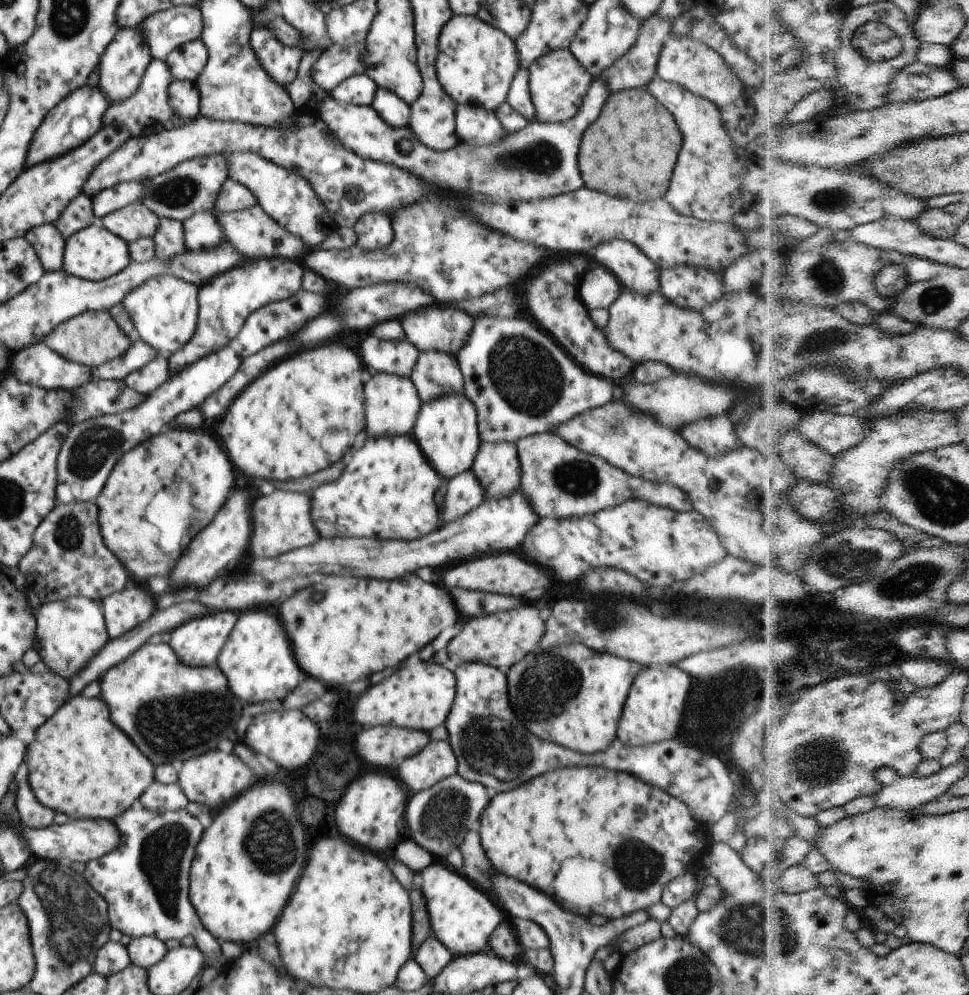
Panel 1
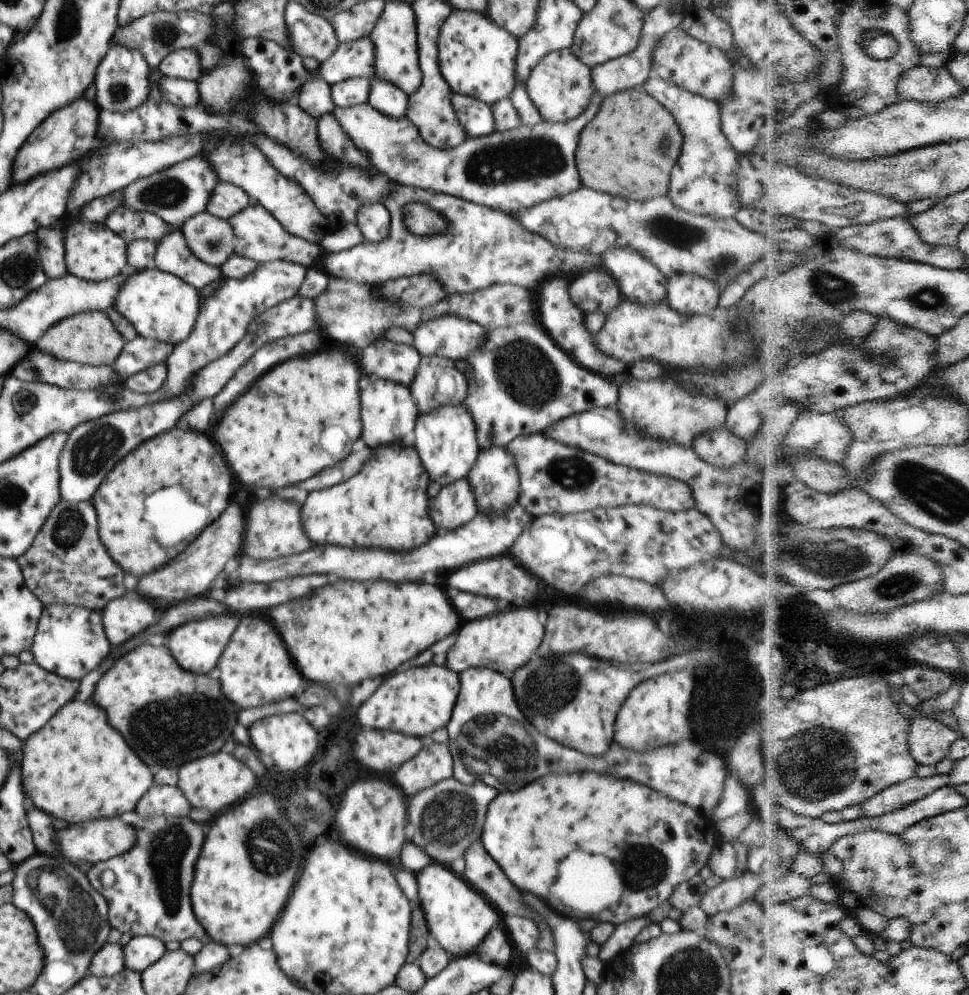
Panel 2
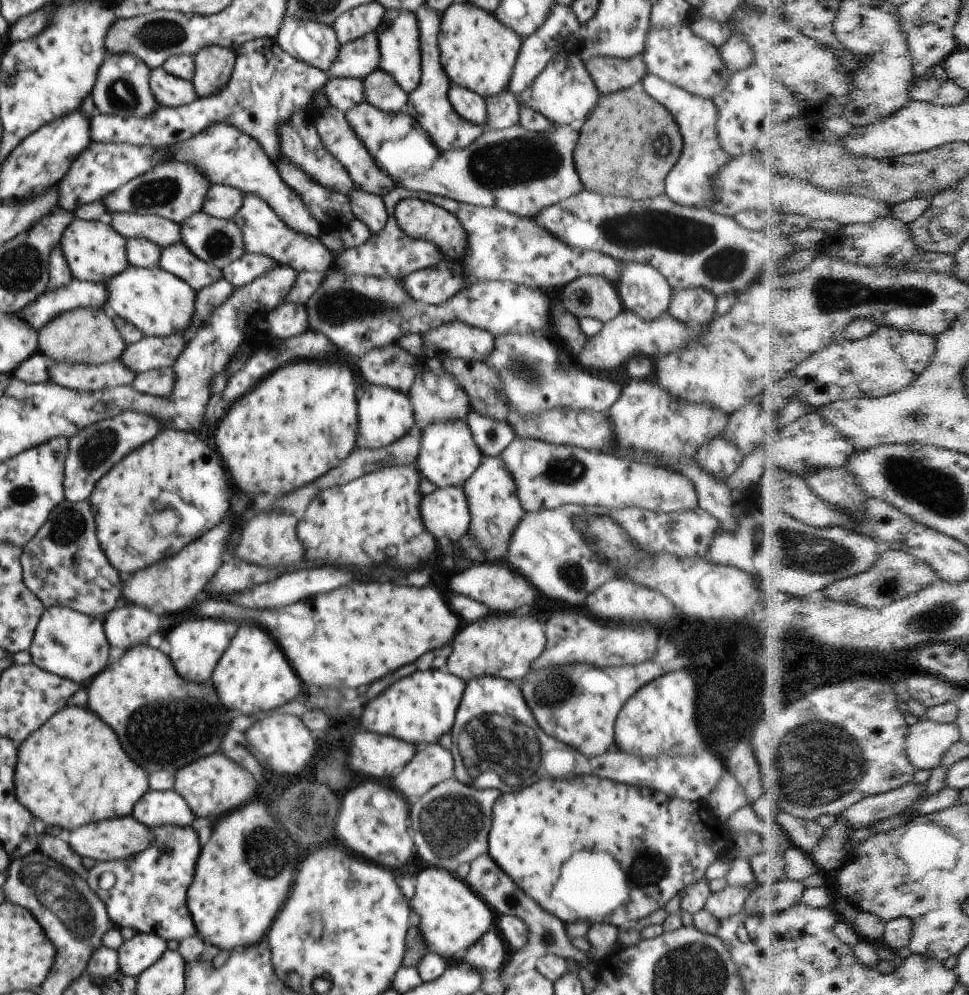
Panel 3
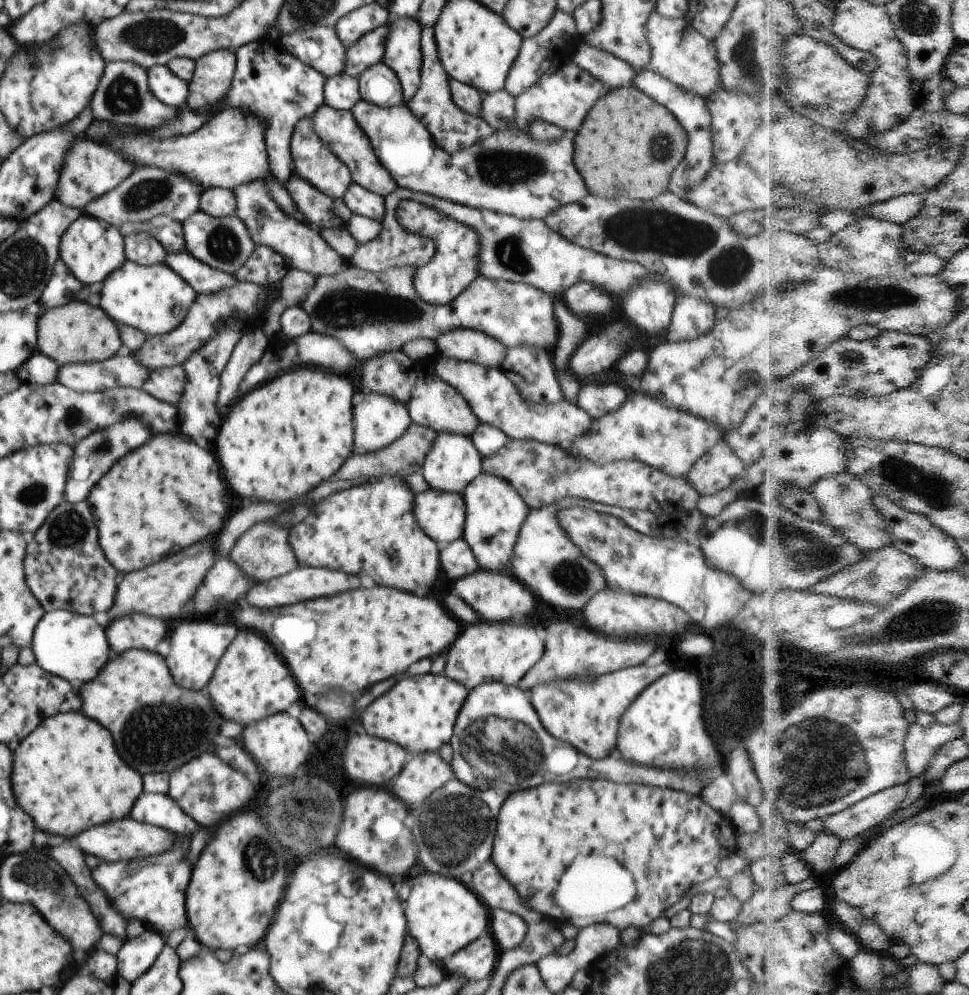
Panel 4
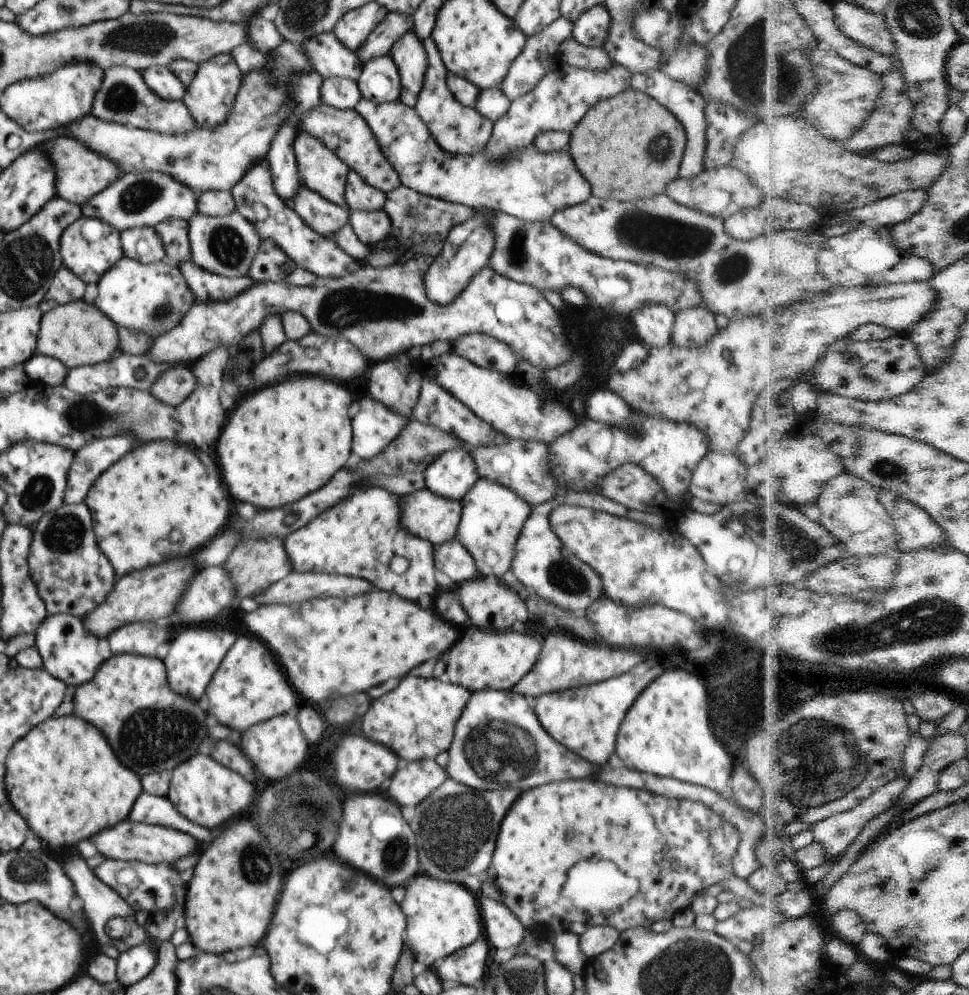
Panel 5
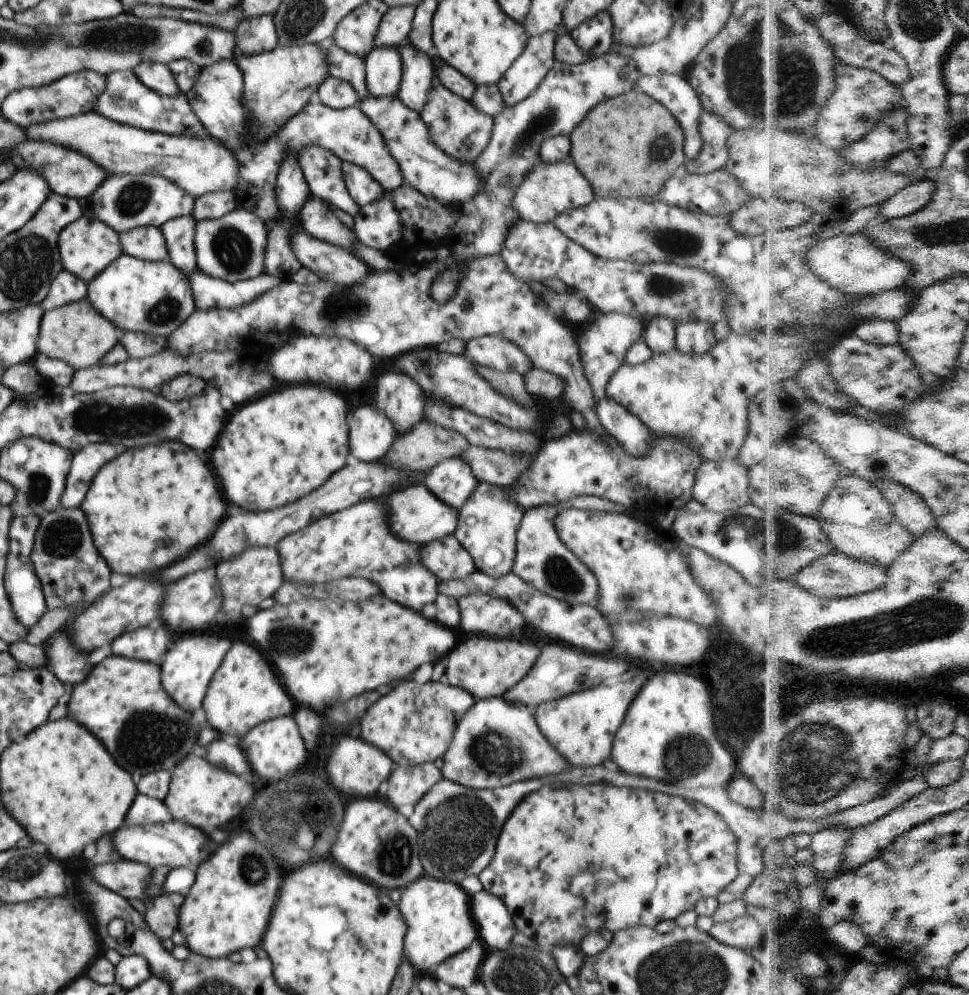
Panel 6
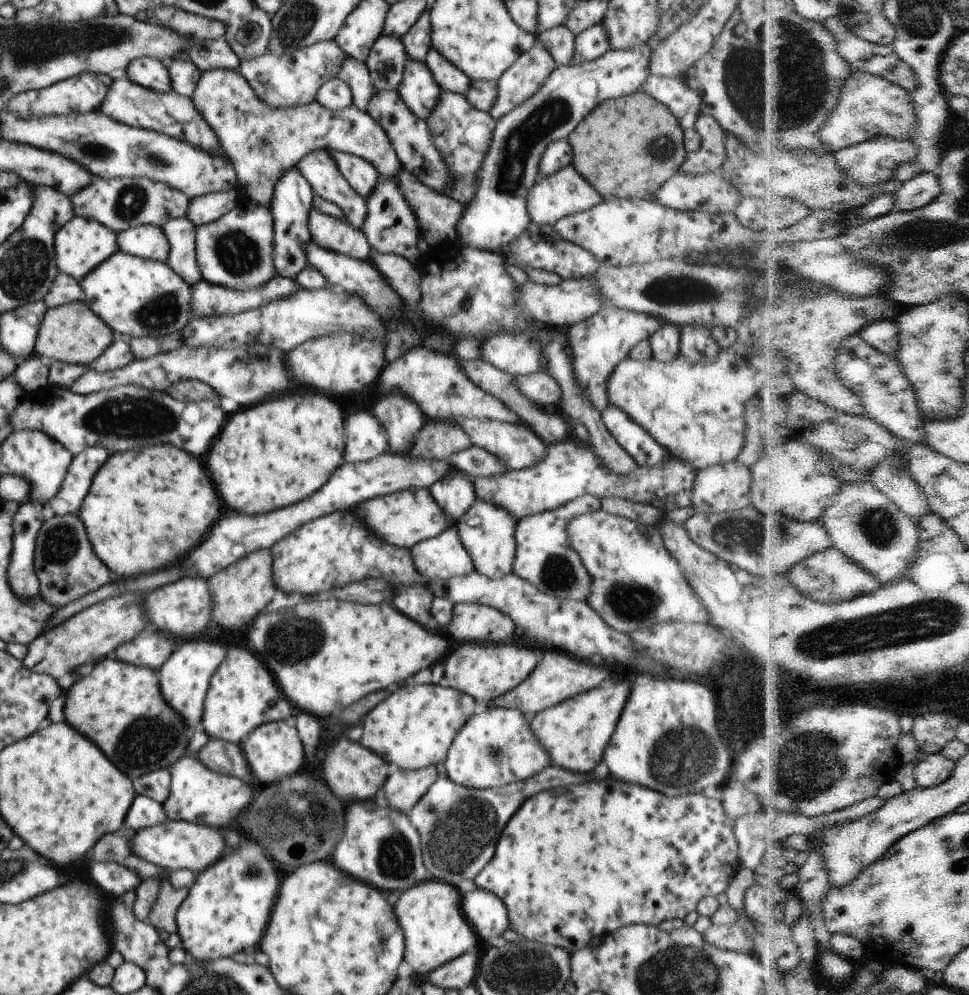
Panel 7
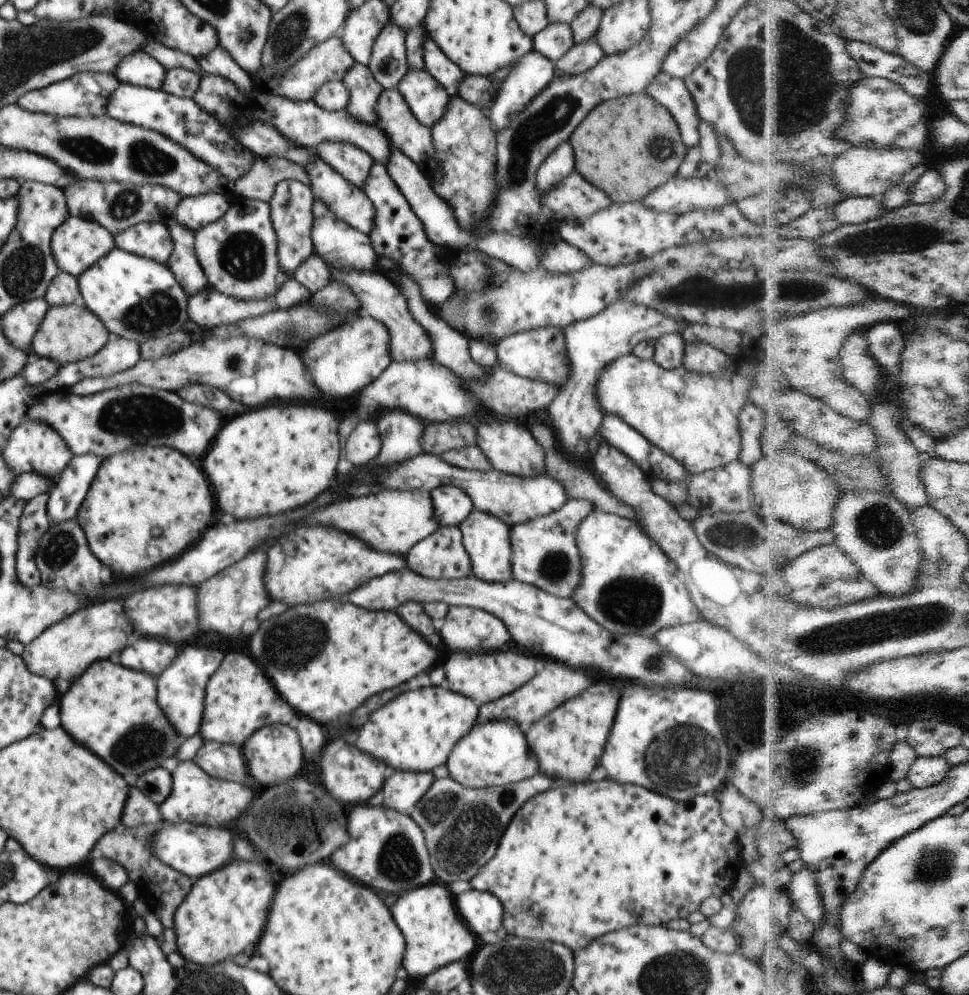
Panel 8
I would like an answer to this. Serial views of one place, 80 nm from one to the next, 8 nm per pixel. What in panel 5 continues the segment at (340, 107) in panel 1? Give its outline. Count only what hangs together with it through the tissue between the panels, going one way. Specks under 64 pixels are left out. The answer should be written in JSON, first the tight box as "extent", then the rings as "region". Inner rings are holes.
{"extent":[353,97,593,223],"region":[[[362,97],[353,109],[366,120],[384,156],[399,174],[401,184],[420,194],[434,196],[454,204],[464,204],[470,208],[478,208],[478,206],[494,208],[494,210],[500,210],[500,213],[510,214],[531,223],[549,221],[555,212],[585,203],[593,196],[590,184],[580,176],[568,146],[561,151],[543,153],[532,145],[521,151],[510,152],[506,157],[497,157],[496,161],[488,157],[485,150],[473,155],[453,155],[436,144],[427,124],[418,116],[416,109],[400,100],[376,103]]]}

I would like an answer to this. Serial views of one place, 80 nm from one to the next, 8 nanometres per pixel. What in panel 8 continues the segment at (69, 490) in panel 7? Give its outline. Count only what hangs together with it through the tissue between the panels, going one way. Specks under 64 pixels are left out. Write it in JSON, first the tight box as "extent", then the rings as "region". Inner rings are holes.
{"extent":[47,453,102,523],"region":[[[92,453],[73,455],[49,492],[47,515],[54,523],[77,520],[78,509],[84,502],[102,461],[102,458]]]}

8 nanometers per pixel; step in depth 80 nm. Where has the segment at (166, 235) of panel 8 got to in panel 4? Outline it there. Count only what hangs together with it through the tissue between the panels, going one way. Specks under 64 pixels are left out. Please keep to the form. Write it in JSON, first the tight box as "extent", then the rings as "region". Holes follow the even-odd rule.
{"extent":[123,232,166,266],"region":[[[137,232],[123,238],[125,256],[131,262],[149,266],[161,264],[166,259],[166,250],[162,244],[146,232]]]}

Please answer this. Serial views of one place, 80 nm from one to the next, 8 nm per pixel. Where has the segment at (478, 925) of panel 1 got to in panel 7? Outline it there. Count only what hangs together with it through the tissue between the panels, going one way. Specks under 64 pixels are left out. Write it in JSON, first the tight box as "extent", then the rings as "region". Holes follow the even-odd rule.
{"extent":[393,878,477,974],"region":[[[429,878],[403,891],[393,909],[405,936],[404,960],[416,974],[428,974],[477,946],[477,934],[465,918],[459,890],[451,884]]]}

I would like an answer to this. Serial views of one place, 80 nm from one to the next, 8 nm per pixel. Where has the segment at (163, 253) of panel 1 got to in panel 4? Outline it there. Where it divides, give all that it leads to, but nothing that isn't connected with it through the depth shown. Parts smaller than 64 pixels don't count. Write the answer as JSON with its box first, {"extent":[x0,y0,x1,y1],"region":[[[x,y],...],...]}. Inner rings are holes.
{"extent":[164,250,238,295],"region":[[[186,250],[180,253],[168,253],[164,263],[172,268],[197,295],[218,293],[238,283],[234,275],[216,271],[193,258]]]}

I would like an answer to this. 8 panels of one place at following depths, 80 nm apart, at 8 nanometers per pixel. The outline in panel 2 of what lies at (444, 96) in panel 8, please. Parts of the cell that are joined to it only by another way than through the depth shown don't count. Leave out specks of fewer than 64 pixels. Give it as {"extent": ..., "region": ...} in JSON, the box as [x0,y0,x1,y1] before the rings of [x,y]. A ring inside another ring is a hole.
{"extent":[369,1,421,96],"region":[[[385,1],[385,9],[369,34],[375,48],[374,76],[401,88],[408,96],[421,85],[416,15],[412,5],[404,1]]]}

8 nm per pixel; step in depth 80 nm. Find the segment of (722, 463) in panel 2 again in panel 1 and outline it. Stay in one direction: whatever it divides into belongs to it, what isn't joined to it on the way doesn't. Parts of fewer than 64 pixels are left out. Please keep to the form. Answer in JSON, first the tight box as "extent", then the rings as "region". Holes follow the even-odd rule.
{"extent":[678,415,741,457],"region":[[[728,415],[697,420],[678,432],[692,448],[709,457],[719,457],[741,447],[741,440]]]}

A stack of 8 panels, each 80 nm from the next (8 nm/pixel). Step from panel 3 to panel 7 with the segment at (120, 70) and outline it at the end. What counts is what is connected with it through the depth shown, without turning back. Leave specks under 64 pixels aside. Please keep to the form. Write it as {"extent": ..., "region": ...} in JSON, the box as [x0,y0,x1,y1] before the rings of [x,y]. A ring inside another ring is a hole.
{"extent":[99,77,227,158],"region":[[[128,77],[122,80],[114,79],[99,110],[118,122],[133,127],[152,129],[168,137],[187,142],[208,154],[227,158],[216,133],[208,121],[204,120],[204,117],[196,110],[192,99],[179,95],[173,90],[167,93],[156,92],[132,82]]]}

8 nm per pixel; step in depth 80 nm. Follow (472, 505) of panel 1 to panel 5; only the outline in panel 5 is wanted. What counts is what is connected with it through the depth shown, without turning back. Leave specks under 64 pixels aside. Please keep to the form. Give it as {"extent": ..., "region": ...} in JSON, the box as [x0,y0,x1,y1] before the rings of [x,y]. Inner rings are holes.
{"extent":[400,488,462,545],"region":[[[428,488],[400,497],[400,524],[404,526],[404,530],[408,530],[410,534],[416,534],[422,540],[428,540],[434,545],[454,540],[458,534],[461,518],[462,504],[460,501],[438,496]]]}

